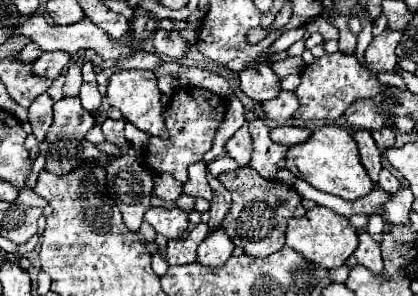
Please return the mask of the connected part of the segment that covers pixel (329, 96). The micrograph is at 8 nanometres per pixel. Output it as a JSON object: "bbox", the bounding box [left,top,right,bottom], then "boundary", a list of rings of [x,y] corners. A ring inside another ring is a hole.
{"bbox":[295,51,383,119],"boundary":[[[341,51],[325,53],[323,57],[315,59],[311,65],[305,65],[301,69],[301,85],[295,89],[301,101],[297,119],[337,119],[347,111],[353,101],[363,97],[375,97],[381,89],[383,87],[379,85],[377,75],[363,67],[355,55],[345,55]]]}

